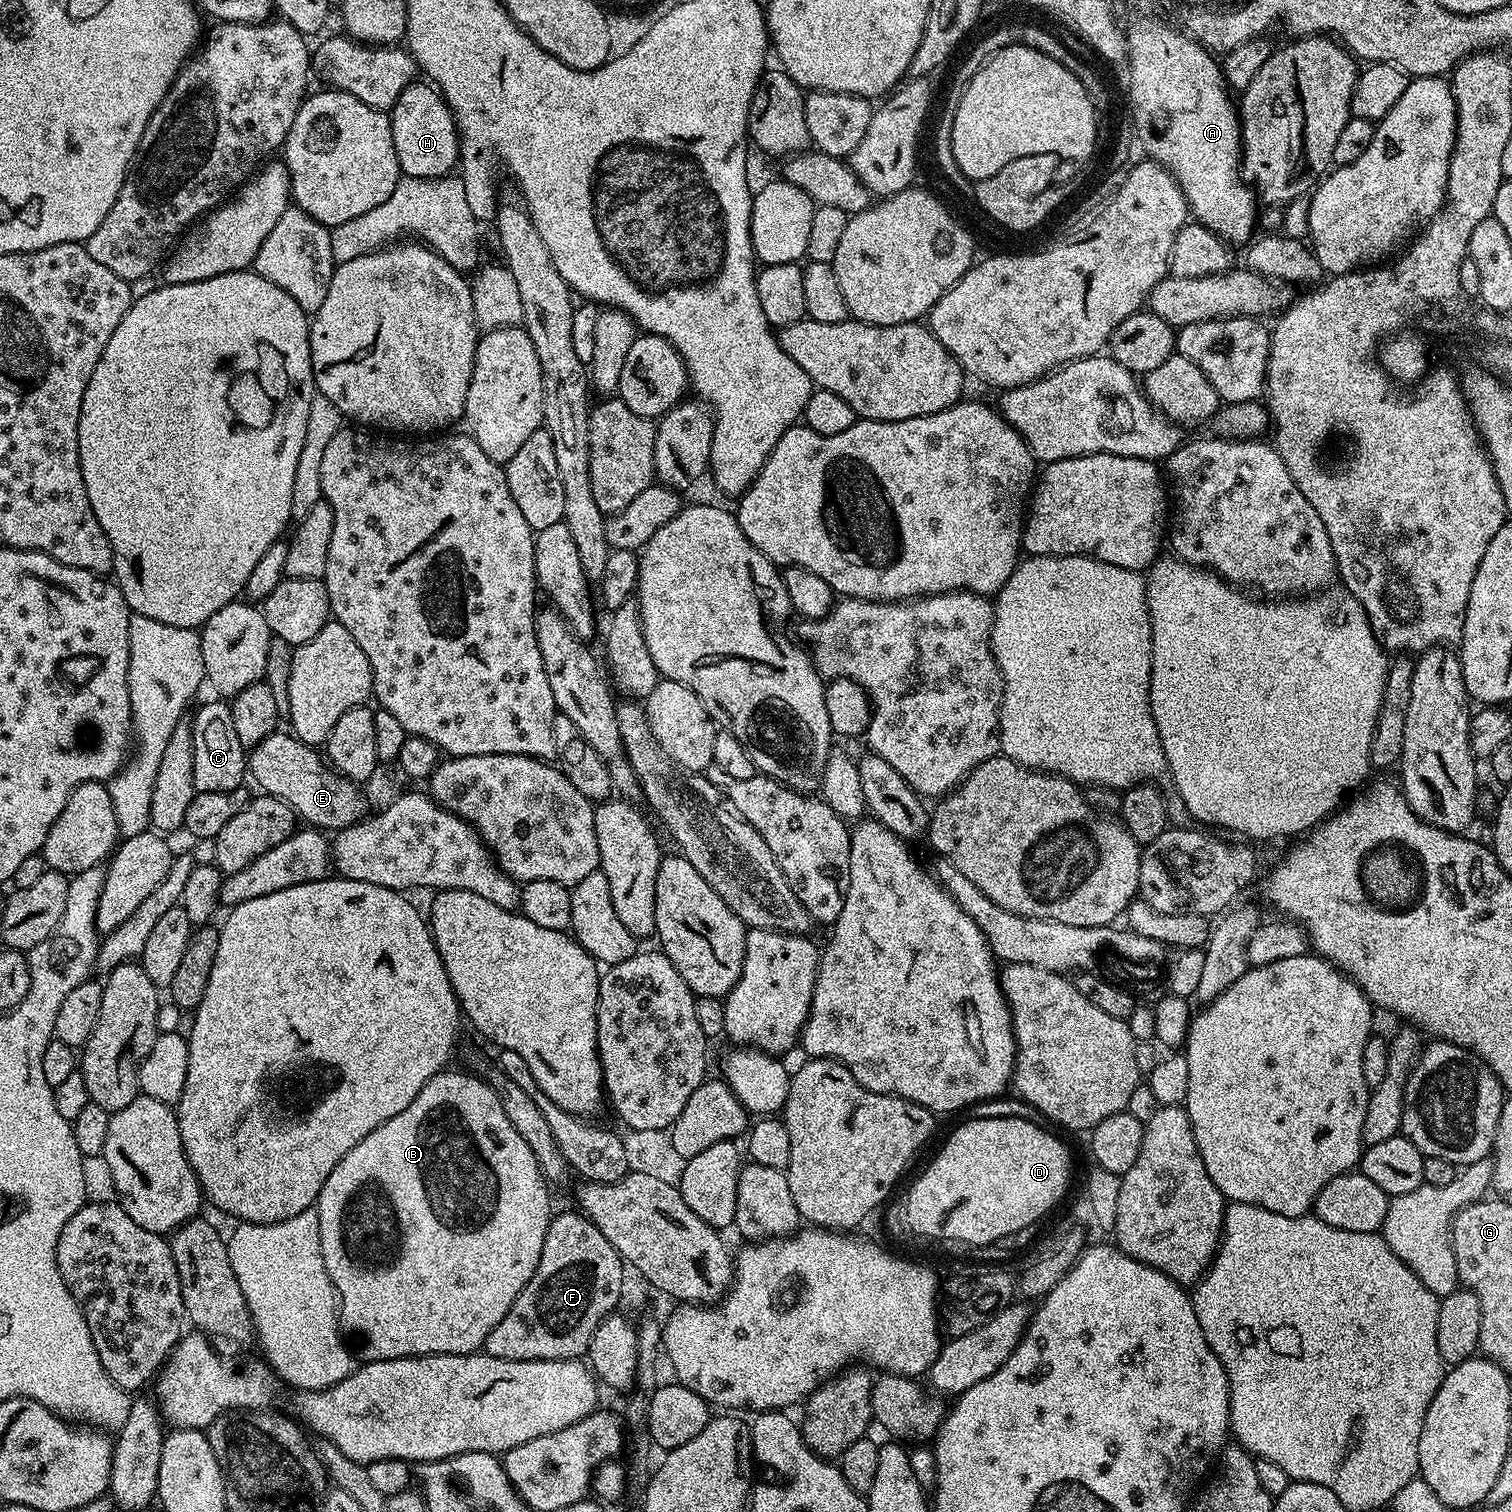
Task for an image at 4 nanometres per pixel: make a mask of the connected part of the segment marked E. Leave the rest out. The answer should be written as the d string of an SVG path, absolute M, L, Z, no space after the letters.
M288 730L271 732L258 742L246 756L246 768L256 779L261 793L278 798L292 807L305 825L317 830L349 828L369 815L368 800L360 793L361 785L348 780L331 767L311 744L303 744Z

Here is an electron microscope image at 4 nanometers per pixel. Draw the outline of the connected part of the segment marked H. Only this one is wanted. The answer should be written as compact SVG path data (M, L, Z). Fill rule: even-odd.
M423 83L408 84L390 109L394 150L403 175L447 176L457 167L460 158L460 133L443 96L431 83Z

